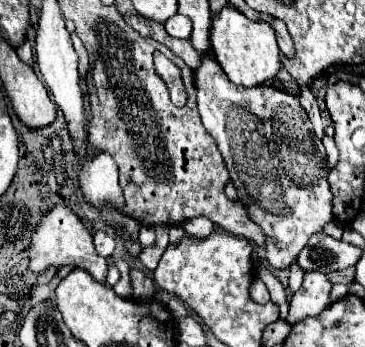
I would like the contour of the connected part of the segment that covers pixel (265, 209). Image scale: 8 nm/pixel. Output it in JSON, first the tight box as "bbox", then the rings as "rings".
{"bbox":[196,54,334,270],"rings":[[[212,54],[202,56],[202,64],[196,70],[196,88],[202,124],[216,140],[224,156],[232,184],[238,192],[238,200],[246,206],[248,218],[256,222],[268,238],[264,244],[266,260],[270,262],[270,266],[286,270],[296,260],[298,252],[306,246],[310,234],[322,230],[322,226],[334,218],[326,158],[320,146],[322,142],[314,136],[312,122],[308,120],[308,114],[304,112],[296,96],[268,84],[260,84],[254,88],[234,86],[224,70],[214,62]]]}

